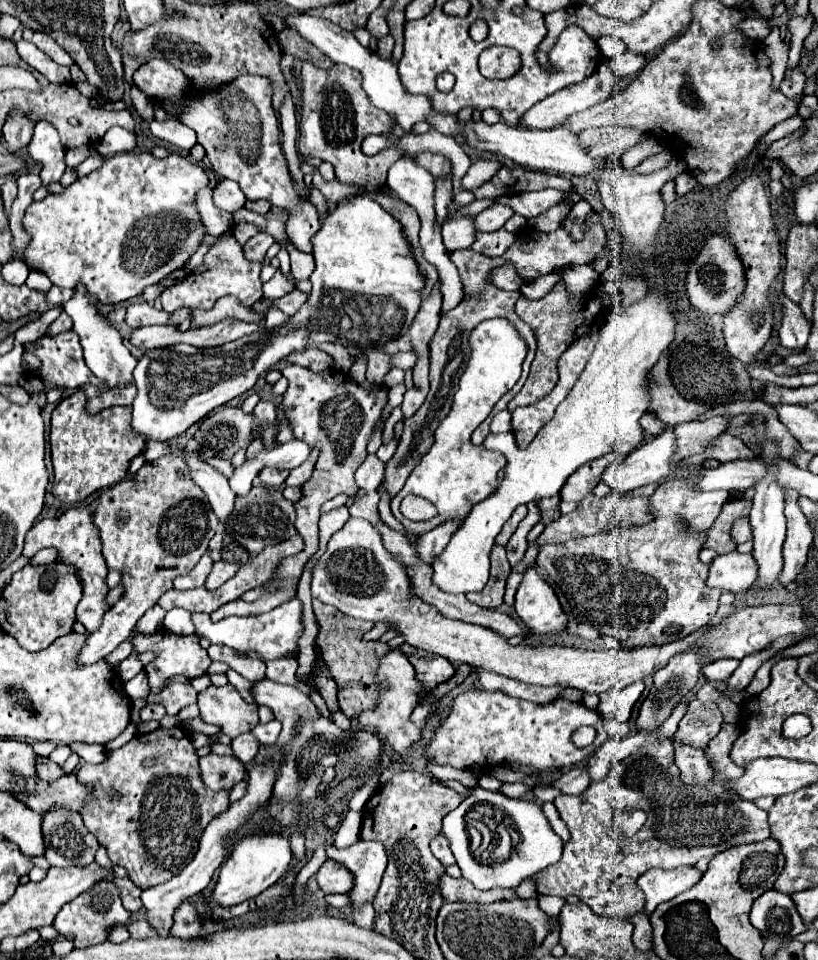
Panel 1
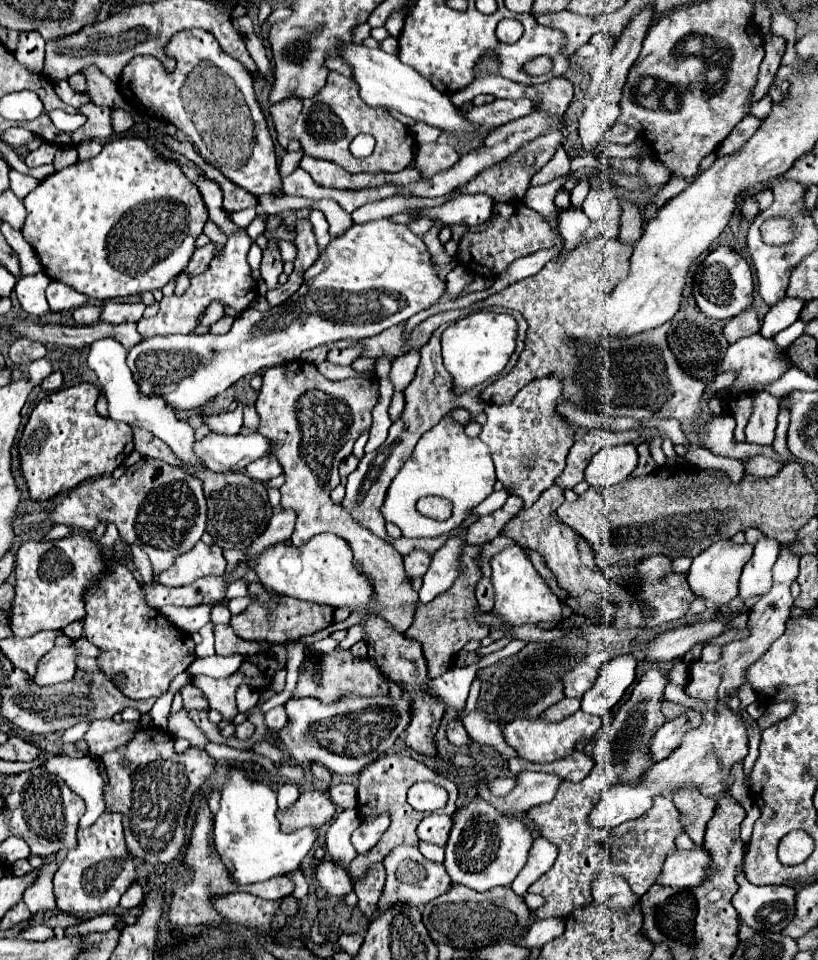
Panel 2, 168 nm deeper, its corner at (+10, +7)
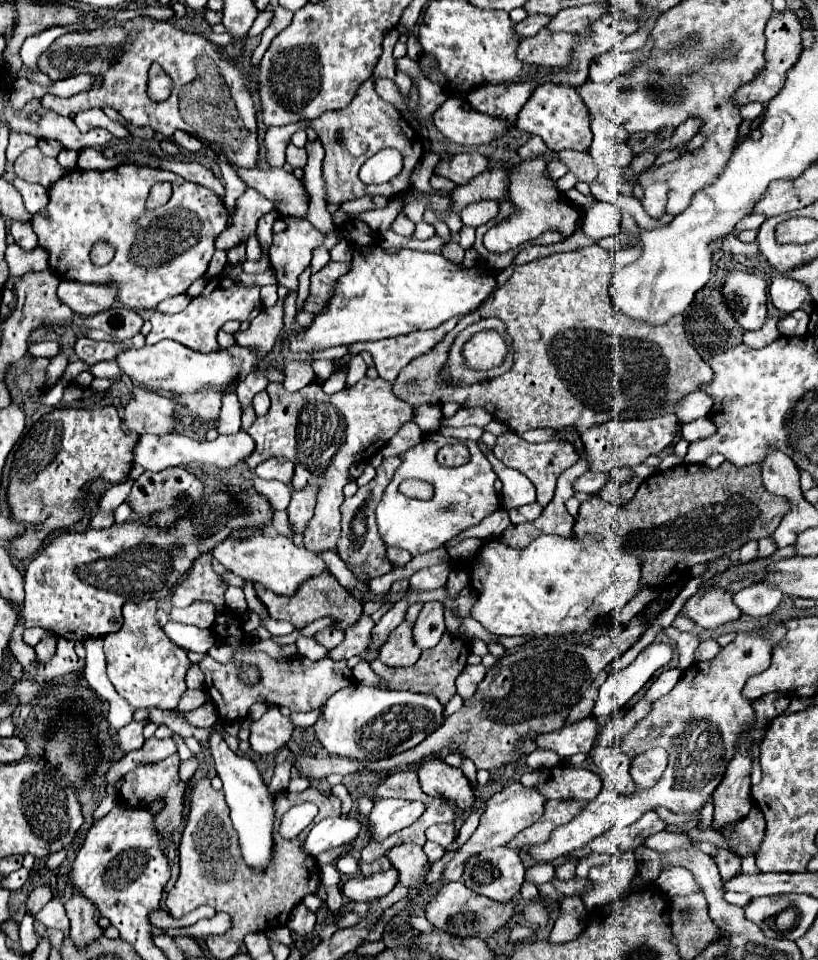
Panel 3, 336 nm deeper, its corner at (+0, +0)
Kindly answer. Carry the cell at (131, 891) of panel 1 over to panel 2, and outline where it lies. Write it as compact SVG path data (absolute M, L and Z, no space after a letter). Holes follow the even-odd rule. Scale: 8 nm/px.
M134 884L120 900L120 908L126 908L126 910L132 910L132 908L138 908L142 902L142 888L140 884Z

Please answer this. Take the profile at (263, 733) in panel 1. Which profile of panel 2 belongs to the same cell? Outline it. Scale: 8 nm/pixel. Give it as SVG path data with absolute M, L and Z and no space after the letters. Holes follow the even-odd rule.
M276 706L276 708L268 710L268 712L264 714L264 718L266 718L266 724L268 724L268 728L270 728L272 732L278 732L278 730L284 728L286 722L288 722L288 716L286 716L284 706Z

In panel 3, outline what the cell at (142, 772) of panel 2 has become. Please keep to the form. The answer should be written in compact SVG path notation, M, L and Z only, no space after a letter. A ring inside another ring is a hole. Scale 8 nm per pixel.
M174 753L174 755L166 757L164 761L158 761L158 763L146 765L146 767L138 767L138 769L126 773L124 783L120 787L120 797L118 797L118 801L122 805L134 805L134 807L150 807L156 801L164 803L164 807L158 813L154 813L154 827L160 833L164 843L172 841L172 833L178 831L180 827L184 827L184 817L182 817L184 793L190 789L190 783L180 779L178 763L180 763L180 757L178 757L178 753Z

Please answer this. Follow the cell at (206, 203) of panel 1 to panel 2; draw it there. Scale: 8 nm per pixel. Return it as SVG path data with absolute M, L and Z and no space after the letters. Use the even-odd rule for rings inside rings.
M208 220L208 224L204 226L204 234L206 234L214 244L218 244L218 246L216 246L216 252L214 252L214 256L218 256L218 254L222 252L224 244L226 244L226 234L220 232L220 228L216 228L216 224L212 224L212 220Z

